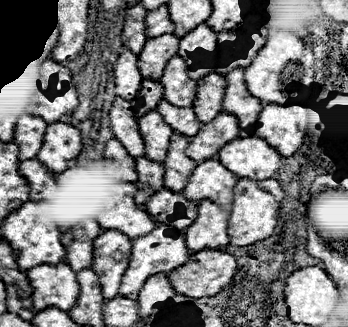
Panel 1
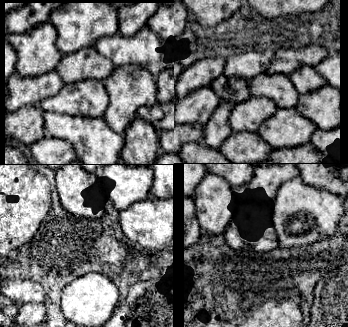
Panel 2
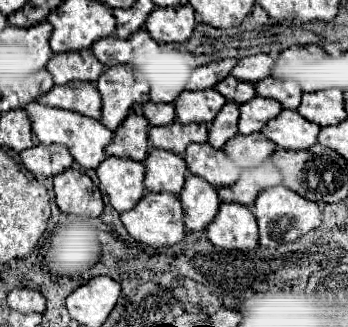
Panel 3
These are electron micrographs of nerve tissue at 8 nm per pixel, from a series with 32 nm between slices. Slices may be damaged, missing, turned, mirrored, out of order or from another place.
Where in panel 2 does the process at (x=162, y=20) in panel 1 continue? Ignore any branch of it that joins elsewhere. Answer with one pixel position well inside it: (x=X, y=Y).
(x=306, y=81)

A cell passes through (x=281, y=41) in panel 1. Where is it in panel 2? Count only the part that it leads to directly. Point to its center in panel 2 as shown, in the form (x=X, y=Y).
(x=302, y=214)

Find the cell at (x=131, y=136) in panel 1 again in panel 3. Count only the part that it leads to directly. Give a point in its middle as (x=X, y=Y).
(x=206, y=77)

